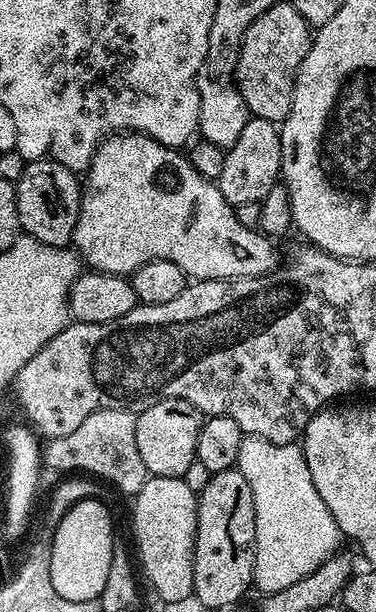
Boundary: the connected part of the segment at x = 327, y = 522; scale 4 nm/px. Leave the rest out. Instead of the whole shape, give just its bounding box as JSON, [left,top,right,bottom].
[237,437,341,595]

